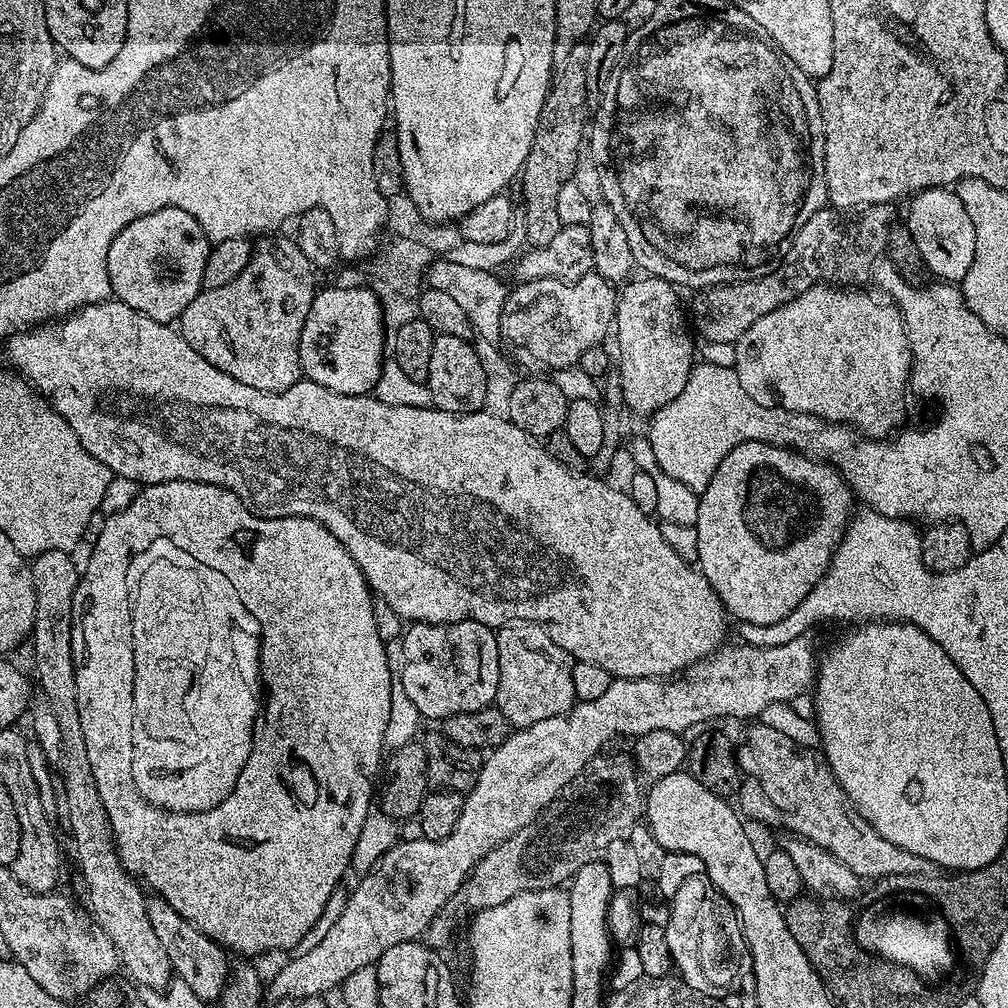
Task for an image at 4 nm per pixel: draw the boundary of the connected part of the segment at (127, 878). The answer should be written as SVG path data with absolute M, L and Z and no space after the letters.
M50 550L33 557L31 563L36 608L30 645L32 644L33 650L36 651L36 676L40 679L41 690L44 691L41 692L43 699L48 701L50 710L54 712L61 734L61 760L58 770L64 774L64 804L68 807L68 828L72 831L72 844L76 847L80 876L84 879L85 890L88 891L87 911L99 928L107 932L110 942L114 942L123 971L128 971L137 980L135 983L141 989L163 990L173 979L172 963L165 948L162 947L162 942L158 942L158 938L154 935L154 926L150 926L150 914L146 914L148 902L145 889L135 877L129 875L119 854L116 853L116 843L112 840L112 827L108 821L106 806L102 806L102 798L98 794L98 782L94 782L94 770L90 770L90 754L86 754L86 738L83 737L78 704L78 682L72 657L73 594L80 577L80 568L72 558L73 555L69 552Z

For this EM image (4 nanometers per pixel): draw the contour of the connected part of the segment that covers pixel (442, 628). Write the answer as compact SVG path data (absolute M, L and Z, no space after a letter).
M463 620L462 622L450 622L449 624L418 624L413 623L412 628L403 633L404 653L406 659L402 661L402 686L406 686L406 694L410 694L410 702L414 702L414 706L418 706L421 717L428 716L436 722L442 722L448 716L454 714L466 714L474 710L482 710L489 707L495 701L496 691L498 690L498 642L496 641L497 633L493 629L487 628L482 622L474 622L473 620Z

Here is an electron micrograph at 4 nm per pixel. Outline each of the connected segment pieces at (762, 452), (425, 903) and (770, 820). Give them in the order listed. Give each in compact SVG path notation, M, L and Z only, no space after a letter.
M742 442L742 446L734 446L722 458L718 470L714 470L714 478L706 490L699 493L694 525L700 573L714 586L725 611L744 624L758 626L770 626L770 622L786 618L828 572L832 553L848 527L852 500L854 493L847 481L821 460L766 442Z
M805 634L805 636L803 636L802 638L794 638L794 642L786 642L786 646L778 646L777 648L759 648L758 646L754 646L753 644L746 644L743 642L737 642L737 644L731 644L731 642L728 642L725 643L723 646L717 648L716 651L713 652L711 656L706 656L704 657L703 660L699 660L699 662L692 665L691 668L687 669L687 671L685 671L683 674L677 675L675 678L657 678L655 676L651 676L650 678L638 678L637 680L621 680L619 678L616 678L613 679L612 684L609 686L609 689L606 690L606 694L603 694L598 698L594 698L593 700L581 700L573 704L572 709L568 711L566 714L558 714L554 718L542 718L542 722L534 722L534 726L526 726L525 728L515 729L515 731L513 731L510 735L508 735L508 737L506 738L506 742L502 742L502 746L498 746L497 748L491 749L491 751L489 751L487 755L484 756L484 765L482 766L482 770L478 774L478 782L470 789L469 792L466 793L464 797L464 805L462 806L462 814L461 817L458 818L457 825L454 826L453 832L448 837L444 837L441 840L428 840L425 838L421 838L419 840L410 840L404 838L401 839L399 842L397 842L397 844L395 844L394 847L391 848L391 850L389 850L386 854L382 854L380 856L380 859L377 860L375 864L373 864L370 871L363 873L363 875L361 875L359 879L357 879L360 881L357 882L356 889L354 889L353 892L349 891L347 893L348 901L346 902L346 906L342 910L342 914L338 914L338 922L334 922L334 926L330 926L330 930L326 930L326 938L322 938L322 942L318 942L318 946L314 946L310 950L306 950L305 952L300 952L299 954L296 954L296 957L294 957L293 960L289 962L289 964L284 964L281 966L280 969L277 970L276 977L274 977L272 981L270 979L267 981L266 987L264 989L265 1001L273 1002L275 1000L280 1000L280 999L290 999L295 1002L299 1002L301 1000L309 1000L311 996L323 997L325 994L328 994L324 992L330 991L331 988L332 991L339 989L340 985L343 984L344 980L346 978L350 978L350 974L354 974L354 970L362 970L363 968L373 967L376 961L382 958L382 954L386 954L386 950L390 950L390 946L398 946L402 942L410 942L411 940L419 941L421 937L423 937L425 930L428 929L428 927L430 926L430 922L432 921L432 919L435 918L435 916L438 913L440 913L440 911L442 911L443 908L446 906L446 902L450 902L450 898L452 896L457 895L457 893L460 892L460 887L462 886L462 882L464 881L464 879L467 878L468 873L471 872L472 870L472 867L474 867L477 864L477 862L483 858L483 856L485 856L486 854L490 854L490 850L494 850L494 846L498 846L502 842L506 842L506 838L510 838L514 834L518 834L518 830L522 830L522 826L526 826L527 824L529 824L530 821L532 821L533 818L535 818L541 812L541 810L543 810L546 806L550 806L550 802L554 802L556 799L558 799L560 796L560 791L562 791L565 788L565 786L568 785L570 782L574 782L574 778L578 778L578 774L581 772L581 770L583 770L583 768L586 767L587 764L593 760L593 758L601 755L601 753L603 753L605 749L607 749L609 745L611 745L608 743L610 743L611 740L615 738L615 736L629 736L629 738L635 738L637 736L641 736L642 734L650 734L650 730L670 730L671 732L679 732L681 734L684 734L687 733L686 731L687 728L697 727L696 729L699 729L701 726L704 726L704 725L699 726L699 724L704 724L707 722L707 720L720 720L723 718L723 716L733 716L733 718L736 720L744 720L743 722L748 722L751 721L753 718L758 718L762 714L762 710L766 710L766 706L770 706L774 702L782 702L783 704L787 704L789 702L795 701L797 699L795 696L802 695L803 692L807 690L807 688L809 691L809 689L813 687L814 681L816 679L817 671L818 671L818 652L816 656L815 650L812 649L811 635L808 634Z
M759 722L747 725L744 741L736 744L736 757L740 762L742 783L738 793L739 807L749 812L756 820L764 824L773 824L776 828L785 828L793 837L809 840L832 852L854 874L868 882L884 879L885 876L926 876L933 871L934 865L918 854L910 854L910 850L902 850L902 846L894 846L874 828L854 806L854 802L840 785L838 778L832 773L827 760L816 748L803 748L790 738L784 737L782 730L774 730Z

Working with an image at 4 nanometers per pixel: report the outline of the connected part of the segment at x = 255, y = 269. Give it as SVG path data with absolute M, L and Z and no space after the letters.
M280 234L257 239L246 270L242 270L234 282L226 282L226 286L201 290L178 321L180 335L198 350L198 354L202 354L202 358L206 358L206 362L210 362L210 366L218 366L222 374L230 374L230 378L238 378L238 382L246 382L246 386L254 386L254 390L263 392L285 392L301 380L302 326L306 326L306 314L310 314L310 306L318 291L318 272L310 258L306 258L295 239L287 240L276 235Z

